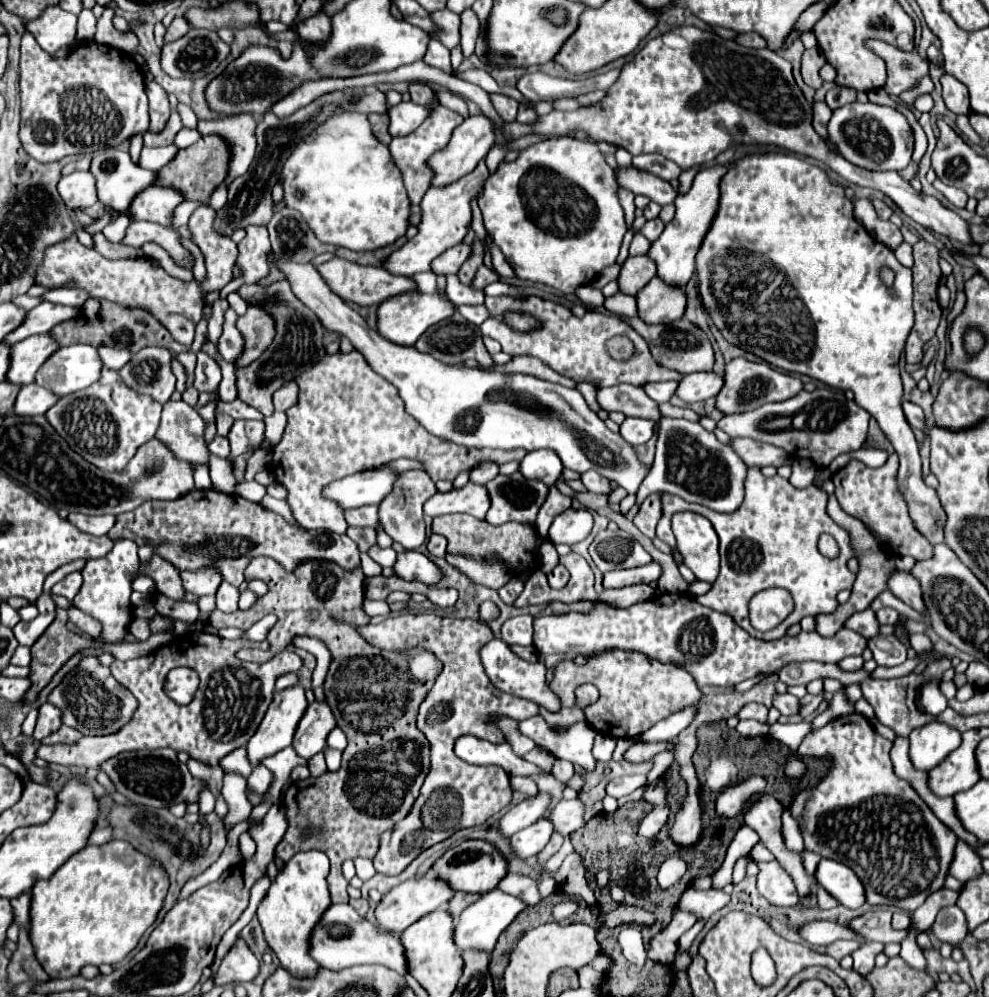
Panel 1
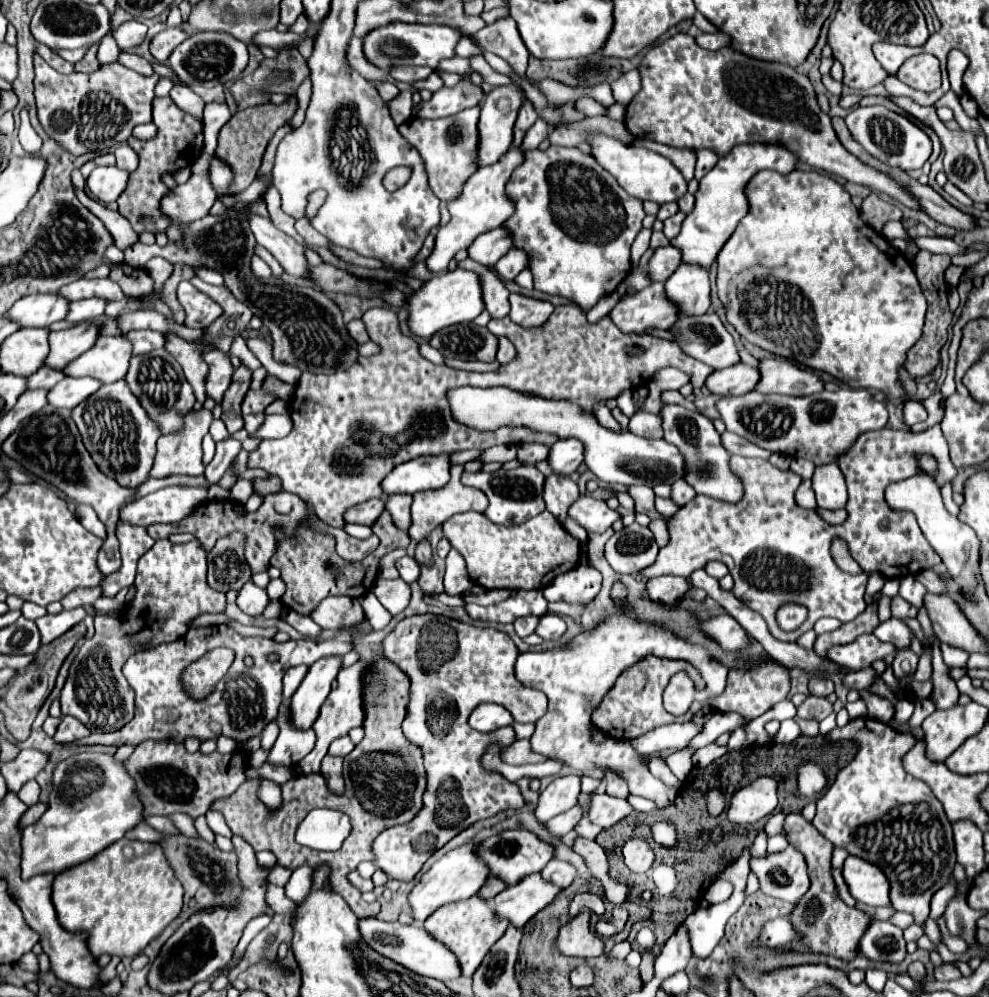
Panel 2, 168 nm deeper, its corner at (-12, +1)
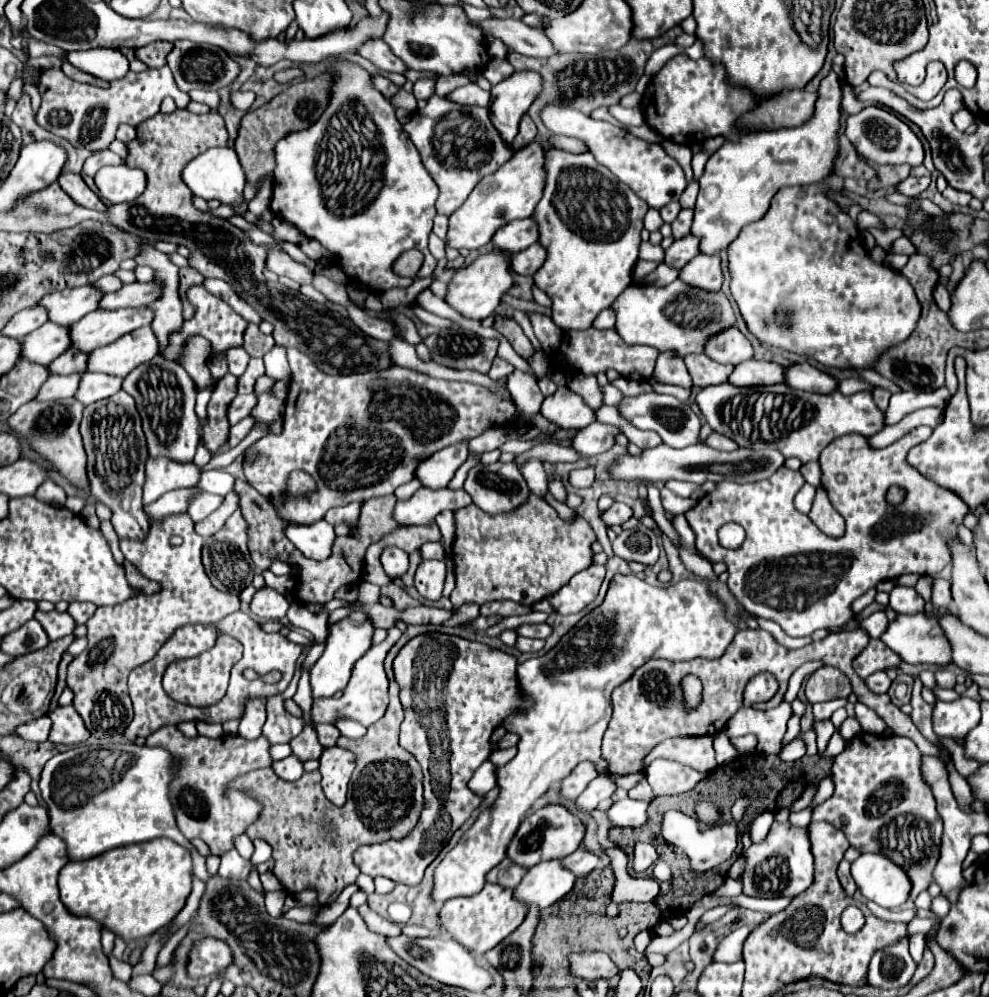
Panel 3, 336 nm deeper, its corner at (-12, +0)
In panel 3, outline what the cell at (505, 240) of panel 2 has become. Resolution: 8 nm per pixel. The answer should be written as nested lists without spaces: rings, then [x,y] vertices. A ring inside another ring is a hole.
[[[519,219],[513,223],[507,223],[505,227],[497,229],[493,235],[491,245],[499,251],[509,251],[509,255],[523,251],[525,247],[533,245],[537,241],[537,223],[533,219]]]

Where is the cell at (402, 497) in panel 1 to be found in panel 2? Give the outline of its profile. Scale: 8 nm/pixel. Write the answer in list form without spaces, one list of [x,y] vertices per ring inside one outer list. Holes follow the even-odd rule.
[[[419,542],[417,544],[417,550],[415,550],[415,560],[421,564],[421,566],[427,566],[433,562],[433,552],[431,552],[431,546],[429,542]]]

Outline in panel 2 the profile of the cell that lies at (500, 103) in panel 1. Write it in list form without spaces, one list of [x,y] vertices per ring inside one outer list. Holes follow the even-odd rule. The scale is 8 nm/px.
[[[523,102],[521,110],[519,110],[519,116],[517,116],[517,122],[515,122],[515,138],[513,138],[513,146],[519,148],[527,130],[535,124],[537,120],[537,112],[533,110],[533,104],[531,102]]]

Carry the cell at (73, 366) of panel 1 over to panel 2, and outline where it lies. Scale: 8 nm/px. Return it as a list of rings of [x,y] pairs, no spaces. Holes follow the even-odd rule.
[[[125,334],[101,336],[93,350],[87,350],[75,358],[63,372],[67,376],[91,376],[103,384],[117,382],[125,378],[129,370],[133,344]]]

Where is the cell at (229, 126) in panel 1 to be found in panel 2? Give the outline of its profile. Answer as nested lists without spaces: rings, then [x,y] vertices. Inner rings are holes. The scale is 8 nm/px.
[[[211,102],[205,104],[203,110],[203,134],[204,145],[203,150],[207,154],[213,154],[218,144],[218,136],[221,128],[229,122],[231,112],[227,108],[227,104],[219,104],[219,102]]]

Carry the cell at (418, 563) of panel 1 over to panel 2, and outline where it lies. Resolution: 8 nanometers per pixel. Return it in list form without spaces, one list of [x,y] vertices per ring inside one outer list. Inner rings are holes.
[[[403,556],[403,558],[399,558],[397,562],[395,562],[395,566],[397,566],[397,570],[399,570],[399,574],[401,574],[401,578],[405,580],[405,582],[415,582],[417,578],[419,578],[419,566],[417,566],[417,562],[411,558],[411,556]]]

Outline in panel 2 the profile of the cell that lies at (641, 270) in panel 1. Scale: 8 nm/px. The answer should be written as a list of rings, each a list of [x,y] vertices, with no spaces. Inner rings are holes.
[[[665,246],[657,248],[651,262],[649,262],[649,276],[655,282],[665,282],[681,264],[681,250],[675,246]]]

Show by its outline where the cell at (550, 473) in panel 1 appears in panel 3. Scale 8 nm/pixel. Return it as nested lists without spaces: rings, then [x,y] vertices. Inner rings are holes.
[[[591,423],[583,429],[579,429],[579,433],[571,439],[571,447],[583,459],[591,459],[591,457],[607,451],[615,443],[617,433],[619,433],[617,427],[603,425],[603,423]]]

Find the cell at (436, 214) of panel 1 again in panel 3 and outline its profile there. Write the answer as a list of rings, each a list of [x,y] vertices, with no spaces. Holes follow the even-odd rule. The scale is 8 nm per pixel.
[[[533,141],[523,149],[515,151],[513,159],[509,159],[509,163],[503,163],[493,175],[481,179],[481,183],[477,183],[467,201],[449,217],[449,231],[445,239],[447,247],[479,249],[491,241],[493,233],[499,227],[515,219],[527,219],[539,203],[545,185],[543,153],[545,149]]]

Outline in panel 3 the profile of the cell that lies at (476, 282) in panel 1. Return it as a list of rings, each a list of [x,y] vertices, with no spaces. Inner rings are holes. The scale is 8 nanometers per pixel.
[[[533,243],[531,247],[515,253],[511,257],[511,267],[519,275],[533,275],[545,261],[545,249],[539,243]]]

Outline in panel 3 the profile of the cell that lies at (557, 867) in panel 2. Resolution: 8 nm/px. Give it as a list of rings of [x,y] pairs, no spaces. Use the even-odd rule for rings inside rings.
[[[579,847],[575,853],[567,855],[563,859],[565,867],[569,867],[569,871],[573,871],[573,875],[579,879],[579,877],[585,877],[587,873],[591,873],[597,865],[599,865],[599,857],[589,853],[585,847]]]

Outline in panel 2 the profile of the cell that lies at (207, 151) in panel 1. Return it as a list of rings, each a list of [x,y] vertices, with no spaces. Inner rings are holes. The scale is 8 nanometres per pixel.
[[[289,96],[283,104],[259,104],[259,106],[253,106],[253,108],[247,108],[247,110],[239,110],[237,114],[231,116],[231,120],[221,128],[221,134],[219,134],[219,146],[217,146],[217,156],[219,158],[225,158],[225,162],[229,162],[233,166],[233,172],[235,172],[235,180],[233,180],[233,192],[239,194],[243,192],[257,176],[257,170],[261,166],[261,158],[263,158],[263,152],[269,144],[269,140],[273,138],[275,130],[285,126],[293,114],[297,110],[297,96]]]

